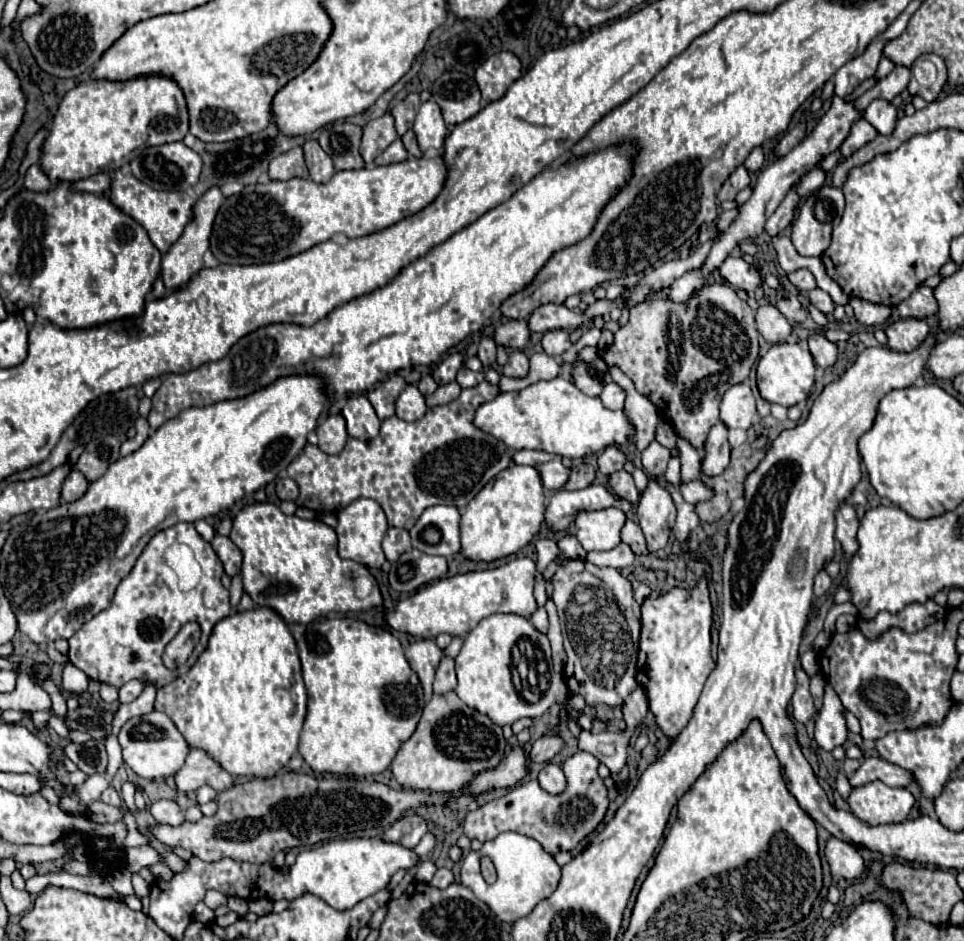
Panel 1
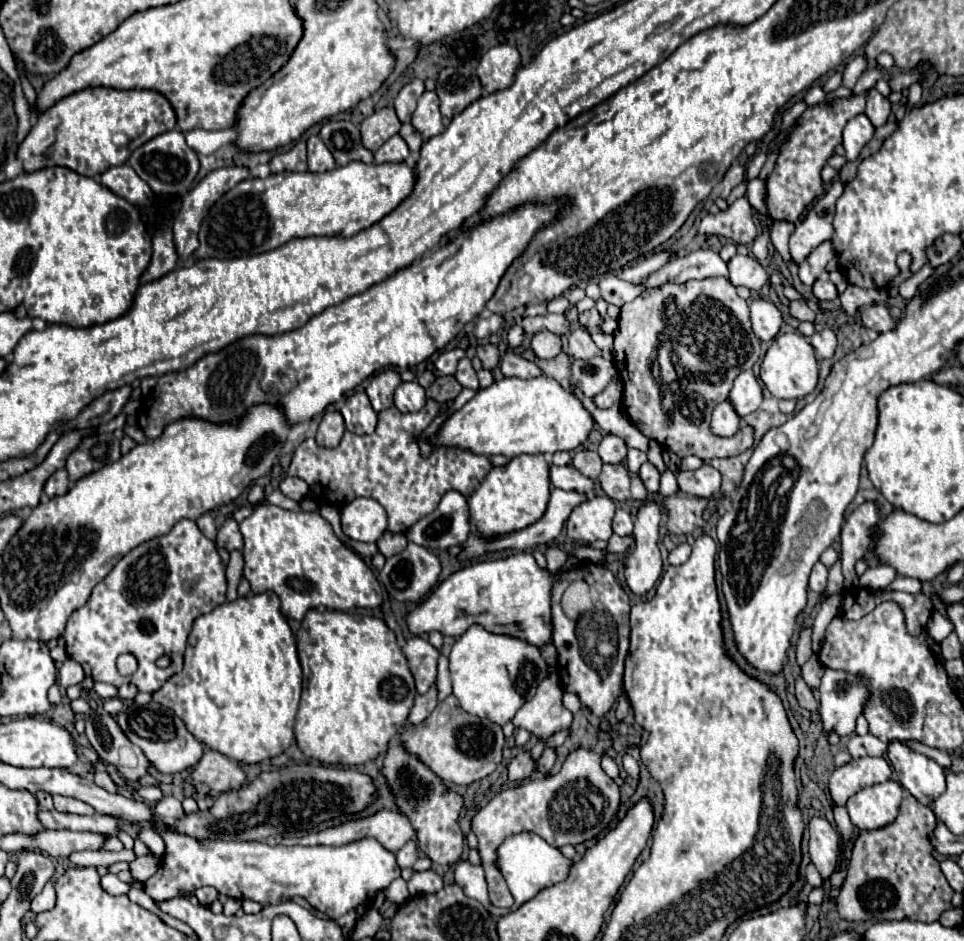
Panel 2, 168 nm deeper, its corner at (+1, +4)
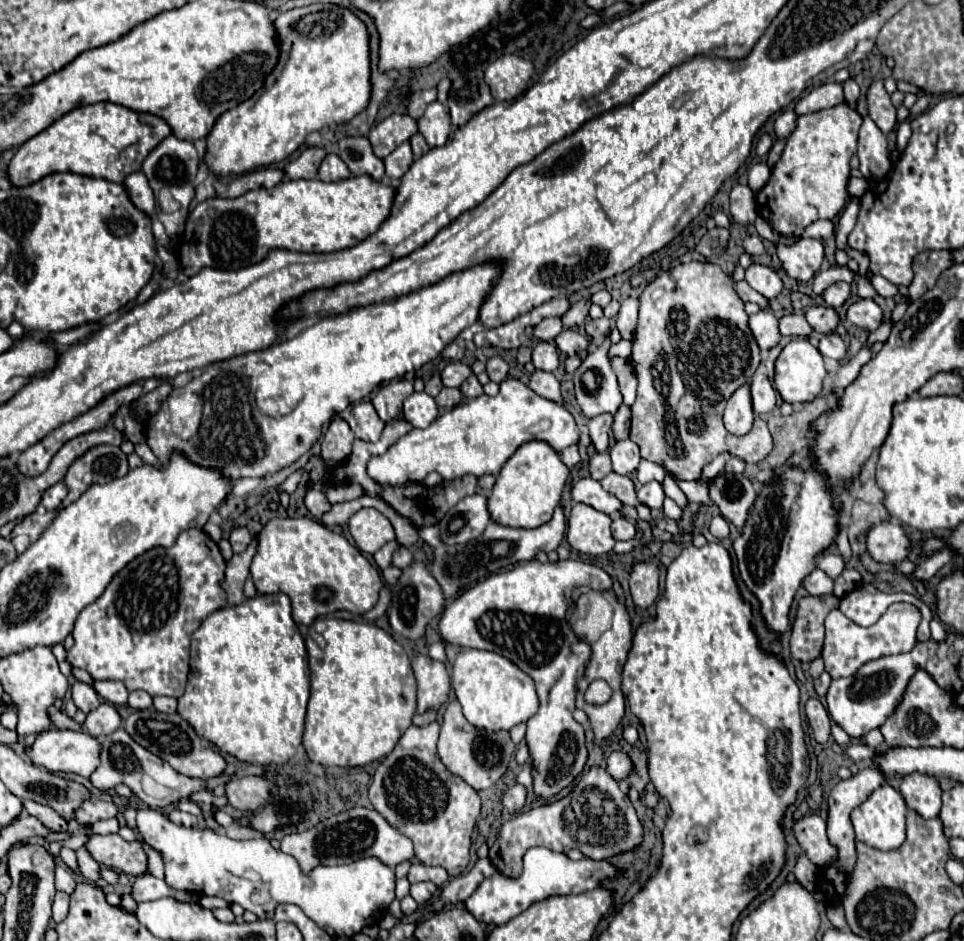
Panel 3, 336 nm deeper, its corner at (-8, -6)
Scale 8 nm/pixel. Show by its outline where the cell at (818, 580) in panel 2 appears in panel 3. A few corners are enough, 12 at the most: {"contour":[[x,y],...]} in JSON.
{"contour":[[813,568],[803,588],[811,596],[833,594],[833,580]]}

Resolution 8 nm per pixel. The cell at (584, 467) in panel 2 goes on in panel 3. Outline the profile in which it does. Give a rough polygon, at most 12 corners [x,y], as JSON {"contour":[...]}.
{"contour":[[609,452],[595,454],[589,460],[593,480],[611,472]]}

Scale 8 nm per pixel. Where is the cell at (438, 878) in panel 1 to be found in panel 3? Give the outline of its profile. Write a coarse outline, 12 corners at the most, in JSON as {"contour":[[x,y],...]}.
{"contour":[[431,882],[411,884],[411,896],[417,904],[425,904],[437,892]]}

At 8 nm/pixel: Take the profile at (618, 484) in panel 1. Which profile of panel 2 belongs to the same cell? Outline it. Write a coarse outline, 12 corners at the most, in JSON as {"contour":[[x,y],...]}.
{"contour":[[604,464],[598,482],[612,500],[630,500],[630,472]]}

